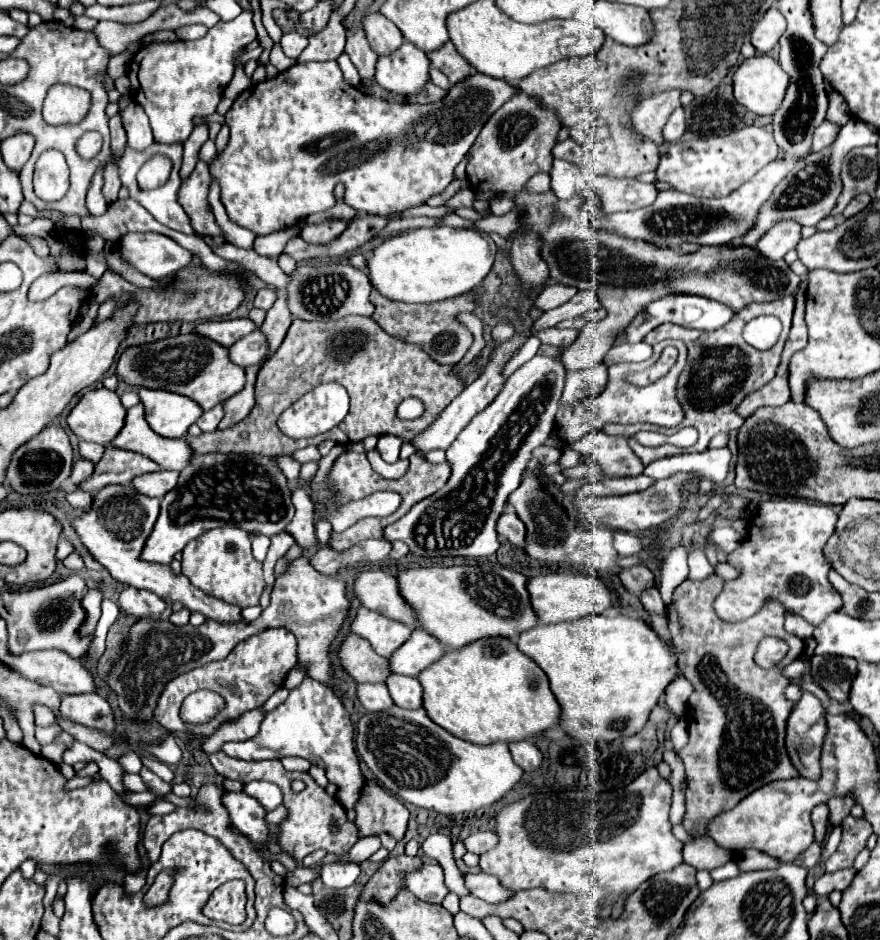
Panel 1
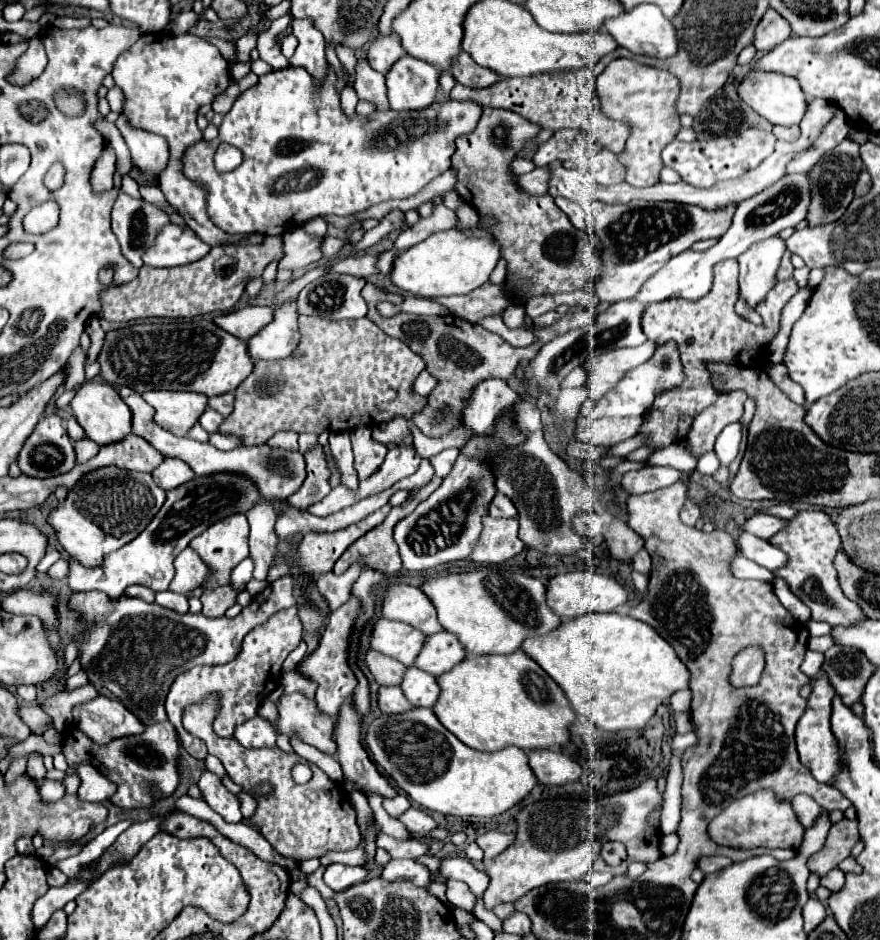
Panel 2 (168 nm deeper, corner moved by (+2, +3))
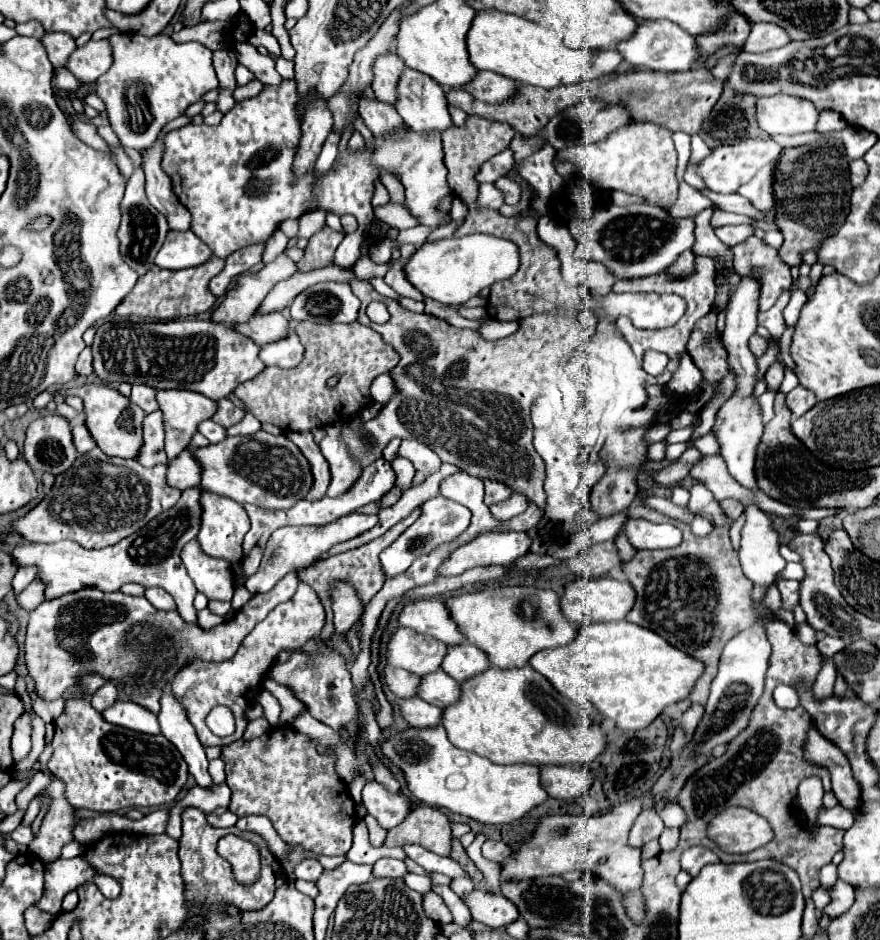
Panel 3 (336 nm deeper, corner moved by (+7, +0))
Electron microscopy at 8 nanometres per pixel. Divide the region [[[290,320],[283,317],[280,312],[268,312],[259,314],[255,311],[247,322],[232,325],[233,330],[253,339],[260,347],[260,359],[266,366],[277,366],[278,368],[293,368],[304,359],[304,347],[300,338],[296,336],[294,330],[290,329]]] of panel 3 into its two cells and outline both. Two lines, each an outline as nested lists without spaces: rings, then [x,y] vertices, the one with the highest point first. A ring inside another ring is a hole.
[[[255,311],[247,322],[232,325],[233,330],[253,339],[259,347],[284,338],[291,331],[290,320],[280,312],[259,314]]]
[[[291,330],[284,338],[260,347],[260,359],[266,366],[293,368],[304,359],[304,347],[300,338]]]

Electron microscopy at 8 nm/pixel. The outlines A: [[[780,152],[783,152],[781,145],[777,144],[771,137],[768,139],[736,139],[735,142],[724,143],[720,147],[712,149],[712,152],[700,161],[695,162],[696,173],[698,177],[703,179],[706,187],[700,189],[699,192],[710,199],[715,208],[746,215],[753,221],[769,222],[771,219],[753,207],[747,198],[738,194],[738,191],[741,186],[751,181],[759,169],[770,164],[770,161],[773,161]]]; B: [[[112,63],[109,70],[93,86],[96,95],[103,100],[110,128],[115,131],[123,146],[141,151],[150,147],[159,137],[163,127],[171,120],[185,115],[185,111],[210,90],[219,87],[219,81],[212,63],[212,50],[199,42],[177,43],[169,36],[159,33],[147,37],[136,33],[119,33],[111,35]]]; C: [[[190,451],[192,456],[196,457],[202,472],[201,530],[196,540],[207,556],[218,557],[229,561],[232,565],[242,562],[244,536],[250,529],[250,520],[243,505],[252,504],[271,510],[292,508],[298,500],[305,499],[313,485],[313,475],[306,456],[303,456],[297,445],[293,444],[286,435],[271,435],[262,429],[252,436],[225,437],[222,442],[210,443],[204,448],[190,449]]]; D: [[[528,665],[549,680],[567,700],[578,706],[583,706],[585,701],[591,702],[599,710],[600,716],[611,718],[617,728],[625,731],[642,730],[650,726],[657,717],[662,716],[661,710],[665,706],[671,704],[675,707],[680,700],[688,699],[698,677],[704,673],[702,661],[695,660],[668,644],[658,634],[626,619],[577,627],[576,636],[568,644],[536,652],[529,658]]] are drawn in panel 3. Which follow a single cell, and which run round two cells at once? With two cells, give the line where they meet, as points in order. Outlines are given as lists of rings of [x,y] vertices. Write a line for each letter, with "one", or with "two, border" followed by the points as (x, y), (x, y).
A: two, border (706, 188), (724, 194), (733, 191), (737, 192)
B: one
C: two, border (202, 490), (228, 496), (242, 505)
D: one

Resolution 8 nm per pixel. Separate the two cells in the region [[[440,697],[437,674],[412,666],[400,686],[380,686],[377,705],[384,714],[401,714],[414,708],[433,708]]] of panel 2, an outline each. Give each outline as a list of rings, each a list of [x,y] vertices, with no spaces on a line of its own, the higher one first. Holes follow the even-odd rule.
[[[414,666],[407,669],[400,687],[415,708],[433,708],[441,697],[441,684],[437,674],[427,673]]]
[[[380,686],[377,705],[384,714],[401,714],[415,708],[400,686]]]

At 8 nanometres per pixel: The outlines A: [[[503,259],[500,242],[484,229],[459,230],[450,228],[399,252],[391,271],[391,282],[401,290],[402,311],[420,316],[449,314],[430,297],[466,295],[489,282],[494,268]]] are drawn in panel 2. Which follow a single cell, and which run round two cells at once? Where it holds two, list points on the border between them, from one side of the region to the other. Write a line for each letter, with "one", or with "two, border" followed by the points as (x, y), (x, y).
A: two, border (402, 293), (408, 292), (428, 298)

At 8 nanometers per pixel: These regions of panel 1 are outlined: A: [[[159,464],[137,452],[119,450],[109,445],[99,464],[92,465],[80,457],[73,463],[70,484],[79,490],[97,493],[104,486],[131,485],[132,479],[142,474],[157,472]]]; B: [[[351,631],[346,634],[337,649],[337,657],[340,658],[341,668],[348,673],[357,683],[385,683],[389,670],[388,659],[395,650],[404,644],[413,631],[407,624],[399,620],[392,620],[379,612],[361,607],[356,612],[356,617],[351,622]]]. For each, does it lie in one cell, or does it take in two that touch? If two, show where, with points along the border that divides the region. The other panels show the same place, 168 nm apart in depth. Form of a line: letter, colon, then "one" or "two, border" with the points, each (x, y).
A: two, border (94, 465), (90, 477), (79, 488)
B: two, border (351, 631), (361, 635), (378, 654), (387, 659)

